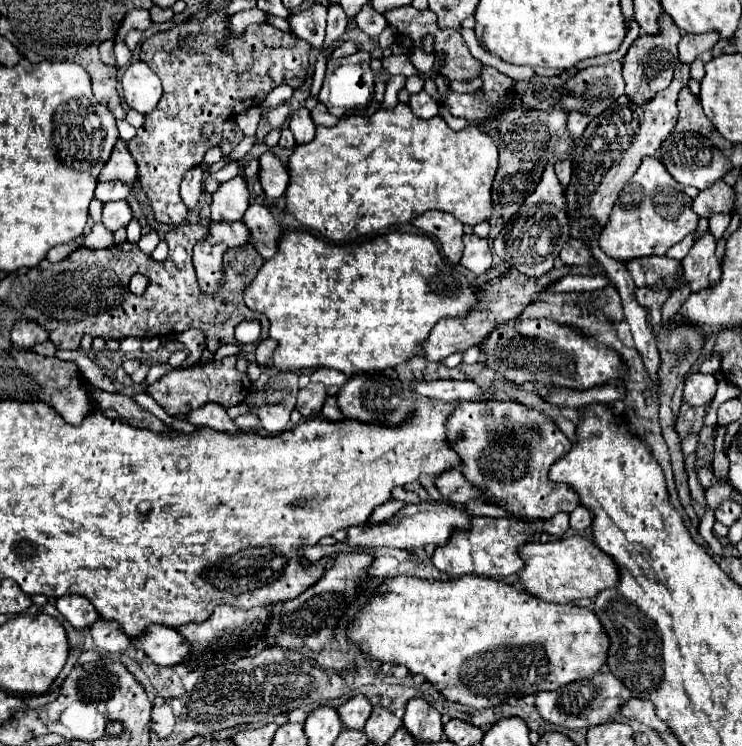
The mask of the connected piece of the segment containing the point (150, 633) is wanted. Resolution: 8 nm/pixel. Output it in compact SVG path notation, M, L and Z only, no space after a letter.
M151 625L151 629L147 629L143 637L137 637L133 645L161 667L173 667L189 655L187 641L175 629L165 625Z

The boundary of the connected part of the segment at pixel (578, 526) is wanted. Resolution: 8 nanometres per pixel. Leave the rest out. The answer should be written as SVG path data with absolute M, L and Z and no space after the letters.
M577 507L575 511L571 511L569 515L569 527L575 529L575 531L583 531L591 525L591 511L585 509L585 507Z

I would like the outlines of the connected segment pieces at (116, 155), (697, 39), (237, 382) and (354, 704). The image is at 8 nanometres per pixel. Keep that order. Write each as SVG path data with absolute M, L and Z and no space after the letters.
M119 137L119 141L115 143L115 149L107 161L107 165L101 169L99 173L99 181L125 181L125 183L133 183L137 175L137 165L131 157L131 153L127 151L123 139Z
M703 33L703 35L683 35L679 41L679 61L681 63L691 63L695 57L703 51L713 49L713 45L719 41L719 33Z
M225 357L225 363L221 361L211 361L211 363L197 363L193 367L185 369L173 369L159 381L147 387L147 393L169 413L169 415L179 415L179 413L189 413L205 403L219 403L225 409L239 405L247 399L251 391L251 381L247 373L237 371L235 367L235 357Z
M357 695L357 697L349 699L347 703L343 703L343 705L337 709L343 729L363 729L365 721L369 719L371 709L373 709L371 703L369 703L367 697L363 697L363 695Z

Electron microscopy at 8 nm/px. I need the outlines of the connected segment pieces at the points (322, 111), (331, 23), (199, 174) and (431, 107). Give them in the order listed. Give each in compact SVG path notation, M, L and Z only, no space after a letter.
M317 103L317 107L311 111L311 119L315 125L325 125L325 127L333 127L339 121L339 117L331 115L323 103Z
M333 3L329 5L329 11L327 11L327 35L325 35L325 49L329 49L337 39L343 37L347 29L347 15L343 13L341 5L339 3Z
M201 167L191 169L191 173L187 173L187 177L183 177L183 185L181 185L181 199L183 203L193 209L201 197L201 179L203 179L203 171Z
M425 91L411 95L407 105L411 107L411 111L413 111L417 117L423 117L423 119L429 119L429 117L439 115L439 105L437 105Z

